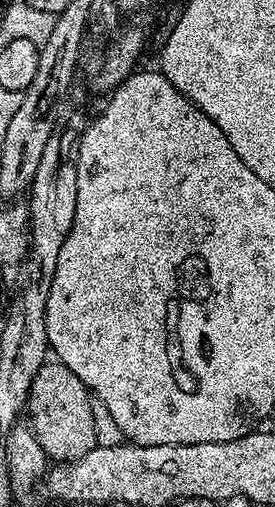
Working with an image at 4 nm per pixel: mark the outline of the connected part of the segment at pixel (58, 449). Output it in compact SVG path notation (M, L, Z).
M55 360L46 361L41 370L34 376L32 387L29 390L26 414L32 417L30 419L31 428L38 436L38 444L42 444L42 448L48 453L49 459L71 460L72 446L88 446L90 449L97 446L94 434L94 417L91 412L90 391L88 387L82 384L82 380L78 380L78 376L74 376L74 372L70 372L70 368L66 368L60 362Z

